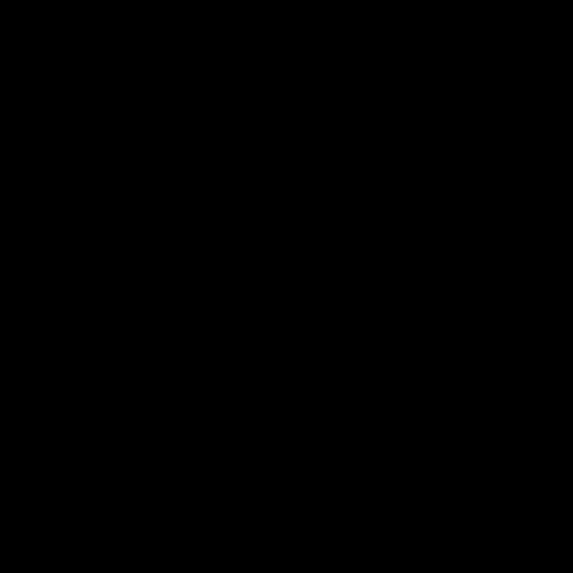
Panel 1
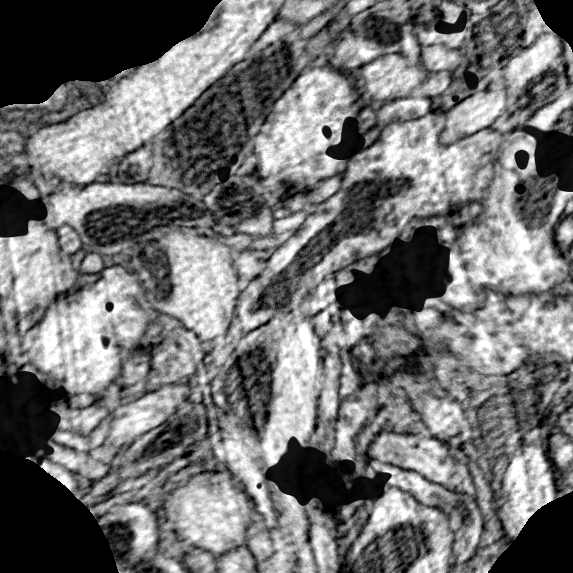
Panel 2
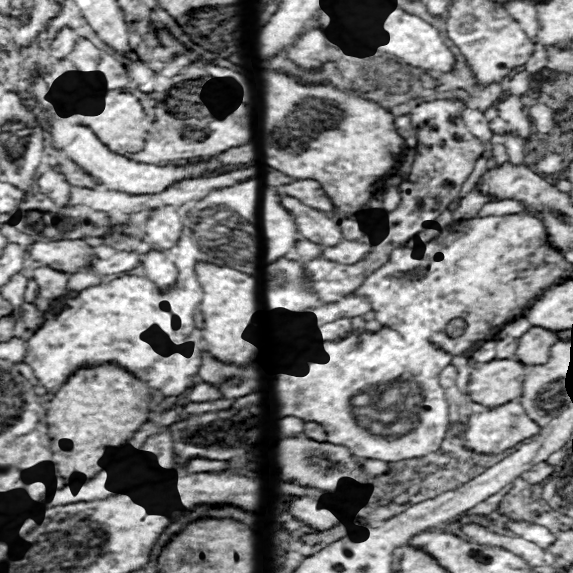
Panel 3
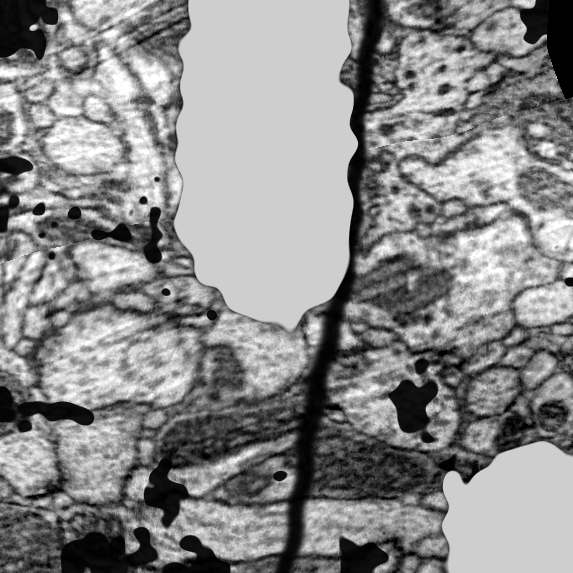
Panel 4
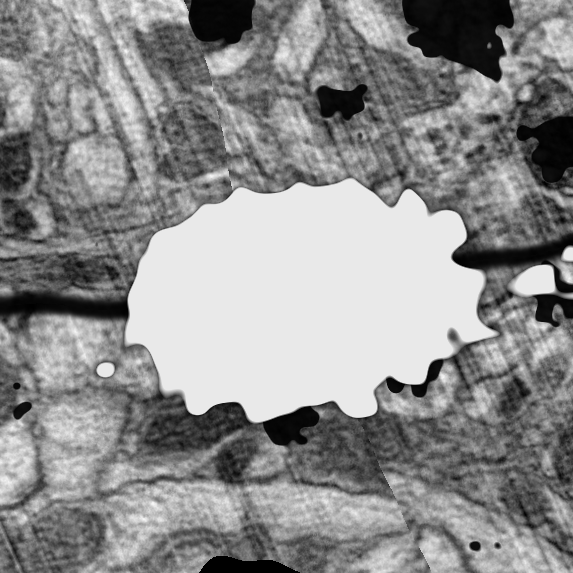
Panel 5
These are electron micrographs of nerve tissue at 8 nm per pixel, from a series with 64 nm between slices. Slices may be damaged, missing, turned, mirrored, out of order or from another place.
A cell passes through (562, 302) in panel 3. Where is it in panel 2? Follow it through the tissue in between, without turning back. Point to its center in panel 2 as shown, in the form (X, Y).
(471, 114)

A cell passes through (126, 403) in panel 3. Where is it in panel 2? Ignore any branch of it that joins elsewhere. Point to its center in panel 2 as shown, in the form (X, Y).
(17, 249)

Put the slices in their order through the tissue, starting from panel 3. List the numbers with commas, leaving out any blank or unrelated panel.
3, 5, 4, 2

